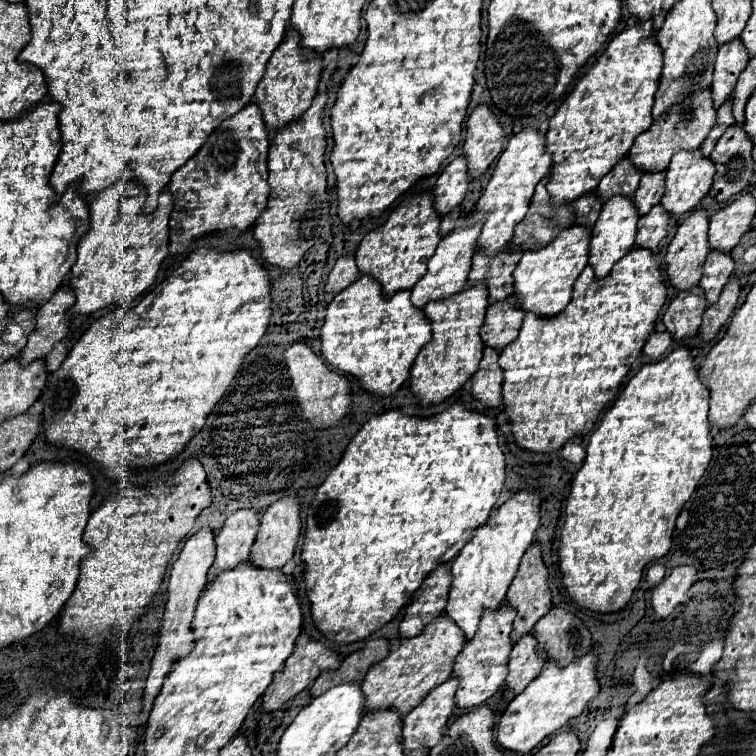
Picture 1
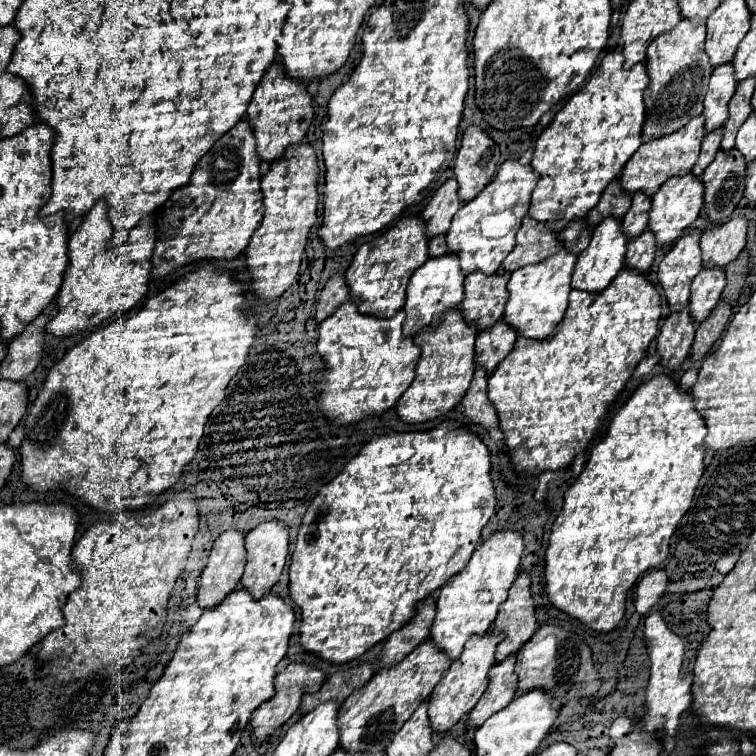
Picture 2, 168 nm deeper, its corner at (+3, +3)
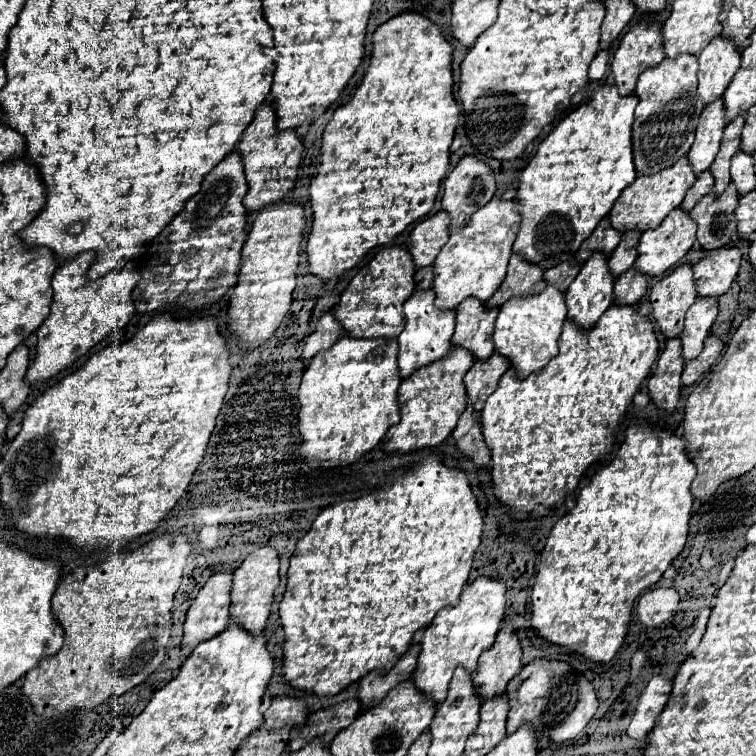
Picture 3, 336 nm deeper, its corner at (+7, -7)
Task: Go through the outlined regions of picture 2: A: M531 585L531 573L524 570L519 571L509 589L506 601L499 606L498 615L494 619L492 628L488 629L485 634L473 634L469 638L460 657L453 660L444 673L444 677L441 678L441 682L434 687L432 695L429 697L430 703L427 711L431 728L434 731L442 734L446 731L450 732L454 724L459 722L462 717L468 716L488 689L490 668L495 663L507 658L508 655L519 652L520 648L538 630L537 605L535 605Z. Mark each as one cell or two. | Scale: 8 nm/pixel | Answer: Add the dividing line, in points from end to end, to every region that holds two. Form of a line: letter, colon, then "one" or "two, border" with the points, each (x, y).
A: two, border (492, 628), (494, 632), (504, 634), (495, 649), (496, 662)

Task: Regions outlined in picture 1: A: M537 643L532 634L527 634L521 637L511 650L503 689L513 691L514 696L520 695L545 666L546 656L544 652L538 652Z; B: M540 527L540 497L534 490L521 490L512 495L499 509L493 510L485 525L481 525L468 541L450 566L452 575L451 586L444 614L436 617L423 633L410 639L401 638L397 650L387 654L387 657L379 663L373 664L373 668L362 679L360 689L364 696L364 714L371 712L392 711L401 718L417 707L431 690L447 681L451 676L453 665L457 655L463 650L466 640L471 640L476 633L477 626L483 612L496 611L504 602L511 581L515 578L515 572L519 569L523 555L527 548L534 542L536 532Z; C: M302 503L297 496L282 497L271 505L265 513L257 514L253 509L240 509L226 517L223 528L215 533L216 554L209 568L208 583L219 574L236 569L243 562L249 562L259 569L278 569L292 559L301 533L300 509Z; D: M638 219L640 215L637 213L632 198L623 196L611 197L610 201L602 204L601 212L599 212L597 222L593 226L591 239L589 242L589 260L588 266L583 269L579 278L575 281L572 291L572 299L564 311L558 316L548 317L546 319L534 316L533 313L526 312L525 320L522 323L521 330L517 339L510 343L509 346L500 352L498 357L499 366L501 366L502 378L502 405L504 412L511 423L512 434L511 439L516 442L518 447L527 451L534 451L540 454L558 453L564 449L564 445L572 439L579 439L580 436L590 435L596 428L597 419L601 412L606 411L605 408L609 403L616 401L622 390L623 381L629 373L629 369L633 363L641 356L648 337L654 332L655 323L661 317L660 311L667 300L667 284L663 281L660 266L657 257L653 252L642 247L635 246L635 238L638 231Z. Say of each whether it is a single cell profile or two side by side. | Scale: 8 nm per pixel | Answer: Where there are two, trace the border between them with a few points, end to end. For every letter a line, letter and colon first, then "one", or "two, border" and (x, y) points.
A: one
B: two, border (443, 614), (461, 631), (466, 639)
C: two, border (260, 514), (258, 528), (249, 551), (248, 561)
D: two, border (634, 245), (601, 278), (597, 278), (588, 266)

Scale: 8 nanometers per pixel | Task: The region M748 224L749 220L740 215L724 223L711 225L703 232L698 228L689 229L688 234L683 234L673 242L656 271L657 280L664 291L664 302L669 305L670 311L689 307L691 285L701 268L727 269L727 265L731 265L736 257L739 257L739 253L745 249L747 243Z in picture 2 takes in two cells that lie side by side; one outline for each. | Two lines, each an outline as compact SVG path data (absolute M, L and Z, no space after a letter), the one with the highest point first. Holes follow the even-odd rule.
M740 215L704 230L700 240L703 267L727 269L745 249L748 224L749 220Z
M698 228L689 229L688 234L673 242L657 268L657 280L664 291L664 302L670 311L689 307L691 285L703 268Z

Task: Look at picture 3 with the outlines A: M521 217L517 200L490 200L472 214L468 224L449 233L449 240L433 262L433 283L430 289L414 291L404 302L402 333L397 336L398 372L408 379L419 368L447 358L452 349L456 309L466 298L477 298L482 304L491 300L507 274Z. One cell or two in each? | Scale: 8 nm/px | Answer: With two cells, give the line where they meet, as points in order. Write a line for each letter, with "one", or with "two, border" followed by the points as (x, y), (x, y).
A: two, border (431, 287), (434, 293), (434, 304), (439, 309), (454, 311)

